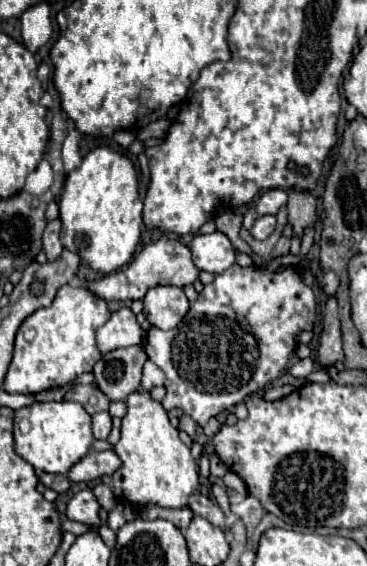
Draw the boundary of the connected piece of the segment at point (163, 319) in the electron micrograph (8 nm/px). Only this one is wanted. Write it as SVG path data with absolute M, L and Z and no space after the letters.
M156 286L144 296L146 320L160 330L176 328L188 308L188 298L176 286Z

